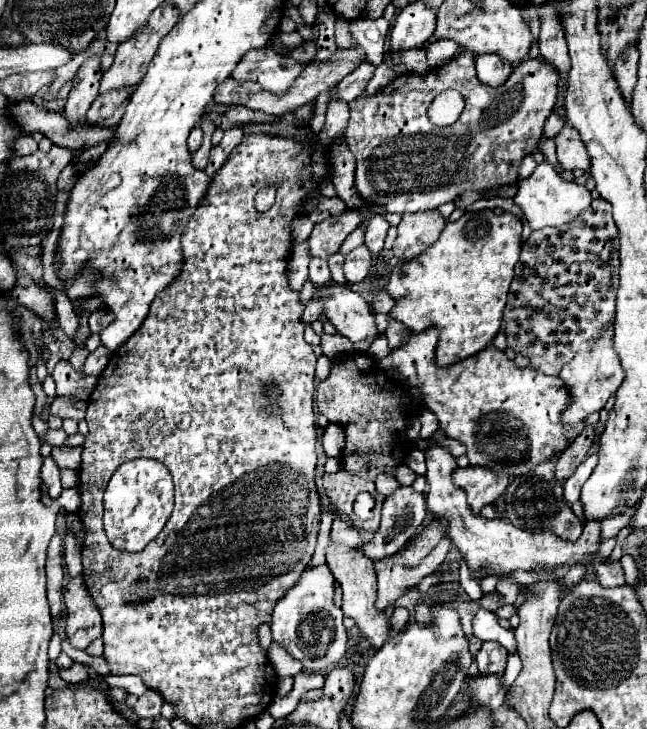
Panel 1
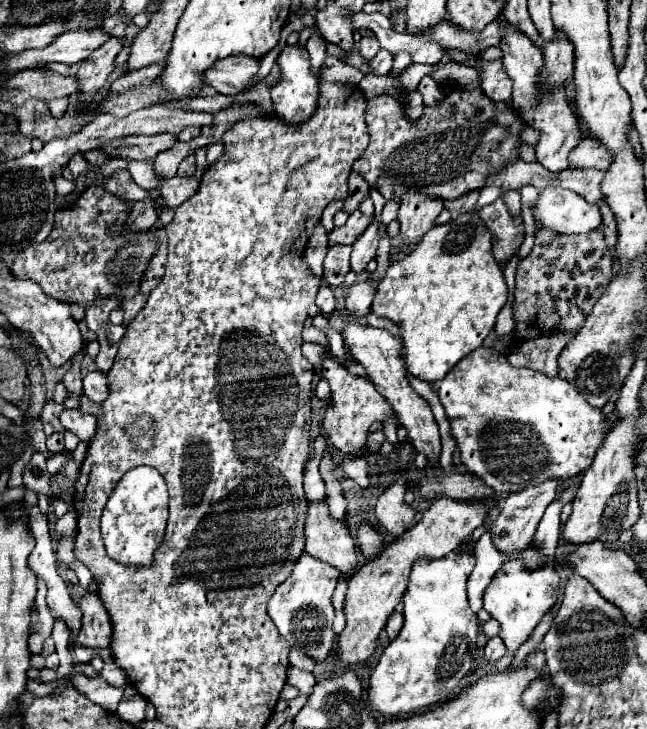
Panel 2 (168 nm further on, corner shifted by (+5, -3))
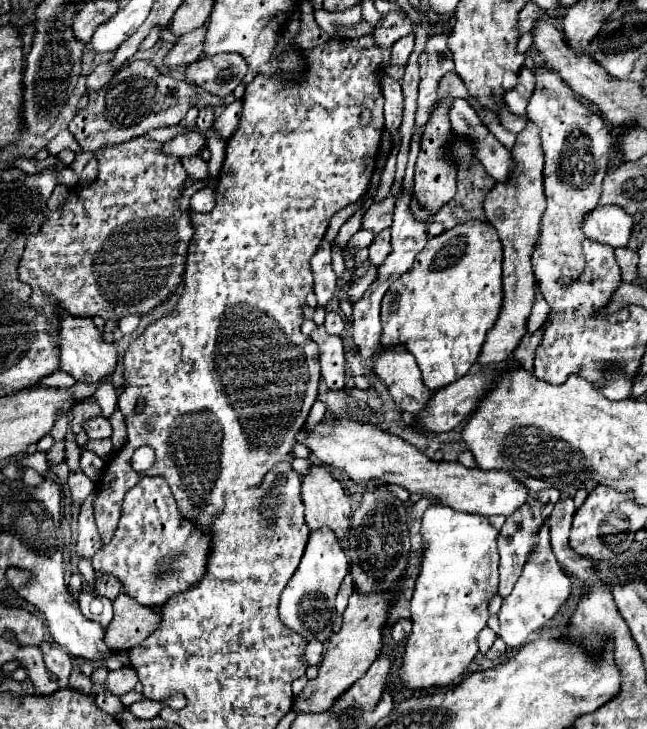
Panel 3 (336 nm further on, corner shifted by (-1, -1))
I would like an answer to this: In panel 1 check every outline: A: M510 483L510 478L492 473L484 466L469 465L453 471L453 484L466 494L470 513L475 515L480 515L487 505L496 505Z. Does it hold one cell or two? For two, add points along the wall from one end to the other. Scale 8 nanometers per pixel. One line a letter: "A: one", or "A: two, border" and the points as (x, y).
A: one

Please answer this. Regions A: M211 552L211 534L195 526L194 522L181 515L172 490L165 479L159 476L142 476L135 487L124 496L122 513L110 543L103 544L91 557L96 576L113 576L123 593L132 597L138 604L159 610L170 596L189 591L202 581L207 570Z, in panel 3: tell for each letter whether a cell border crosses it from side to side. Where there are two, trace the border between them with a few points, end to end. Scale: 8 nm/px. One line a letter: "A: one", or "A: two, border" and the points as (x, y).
A: one

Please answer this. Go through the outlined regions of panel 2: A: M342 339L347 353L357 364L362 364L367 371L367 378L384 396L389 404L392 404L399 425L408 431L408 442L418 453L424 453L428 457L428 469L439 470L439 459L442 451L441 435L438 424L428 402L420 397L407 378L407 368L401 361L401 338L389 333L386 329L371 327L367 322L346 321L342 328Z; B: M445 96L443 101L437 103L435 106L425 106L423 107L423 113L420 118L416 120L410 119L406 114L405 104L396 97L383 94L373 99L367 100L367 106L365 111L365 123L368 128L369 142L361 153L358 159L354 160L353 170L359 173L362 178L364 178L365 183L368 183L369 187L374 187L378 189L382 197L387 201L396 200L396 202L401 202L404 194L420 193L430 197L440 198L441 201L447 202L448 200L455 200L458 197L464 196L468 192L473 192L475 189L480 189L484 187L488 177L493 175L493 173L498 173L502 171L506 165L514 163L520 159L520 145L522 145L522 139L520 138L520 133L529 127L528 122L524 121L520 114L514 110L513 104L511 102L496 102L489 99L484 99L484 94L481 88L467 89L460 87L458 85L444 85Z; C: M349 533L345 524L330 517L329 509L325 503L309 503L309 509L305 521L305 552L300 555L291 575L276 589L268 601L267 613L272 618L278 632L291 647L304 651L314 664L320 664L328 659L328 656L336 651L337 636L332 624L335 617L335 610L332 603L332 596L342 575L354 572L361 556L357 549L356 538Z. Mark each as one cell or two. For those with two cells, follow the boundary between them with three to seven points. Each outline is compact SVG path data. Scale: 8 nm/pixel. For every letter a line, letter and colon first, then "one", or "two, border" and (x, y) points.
A: one
B: one
C: two, border (305, 552), (308, 552), (318, 560), (334, 566), (341, 573)

